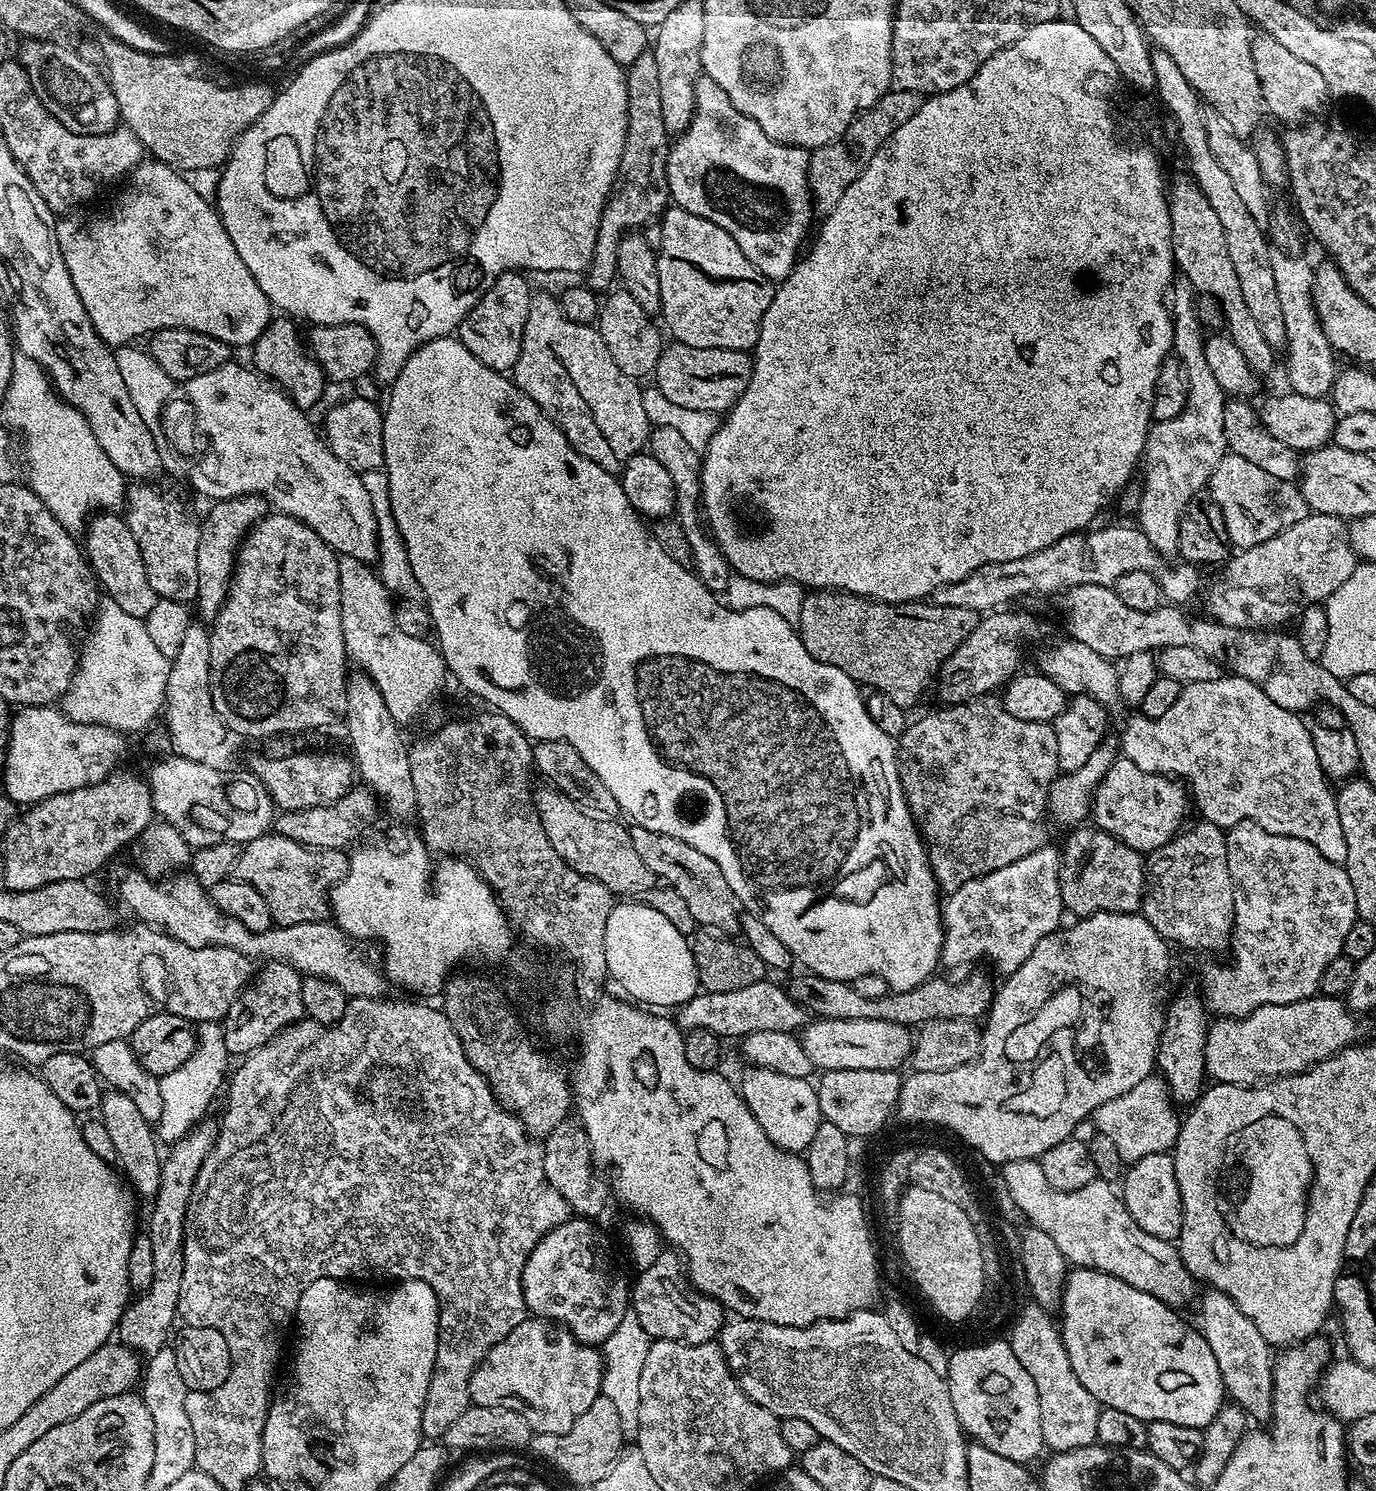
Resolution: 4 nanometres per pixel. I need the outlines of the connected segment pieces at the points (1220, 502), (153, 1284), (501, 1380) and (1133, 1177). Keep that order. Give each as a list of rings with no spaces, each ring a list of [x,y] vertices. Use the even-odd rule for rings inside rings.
[[[1225,454],[1212,471],[1210,481],[1210,495],[1212,501],[1221,508],[1228,521],[1228,539],[1237,549],[1253,548],[1280,532],[1285,532],[1294,522],[1302,522],[1302,518],[1309,515],[1310,509],[1306,501],[1302,501],[1296,508],[1284,504],[1284,498],[1290,494],[1290,486],[1286,480],[1280,479],[1276,486],[1270,490],[1272,498],[1262,494],[1250,478],[1246,478],[1246,458]],[[1252,520],[1252,524],[1248,524]]]
[[[201,1123],[199,1126],[193,1127],[186,1137],[188,1148],[192,1152],[196,1152],[193,1156],[188,1156],[185,1160],[180,1160],[172,1169],[167,1169],[167,1178],[161,1179],[160,1190],[154,1197],[156,1209],[152,1212],[152,1217],[148,1220],[148,1229],[146,1235],[150,1242],[153,1244],[153,1258],[154,1258],[154,1272],[151,1279],[147,1281],[144,1296],[140,1296],[131,1301],[129,1307],[124,1309],[120,1315],[120,1323],[118,1325],[118,1340],[119,1343],[128,1345],[129,1348],[136,1349],[141,1354],[151,1354],[157,1352],[160,1348],[165,1347],[166,1341],[164,1340],[173,1331],[172,1319],[177,1319],[178,1313],[176,1307],[178,1306],[178,1298],[180,1297],[180,1283],[182,1282],[182,1270],[184,1269],[184,1222],[190,1212],[190,1204],[188,1208],[188,1195],[194,1192],[194,1184],[198,1170],[202,1166],[204,1157],[212,1149],[214,1143],[214,1128],[210,1125]]]
[[[526,1318],[518,1326],[514,1326],[514,1330],[510,1330],[510,1334],[506,1338],[502,1338],[502,1342],[498,1342],[492,1349],[480,1359],[480,1364],[472,1371],[472,1377],[468,1383],[468,1399],[472,1404],[478,1406],[490,1406],[491,1408],[505,1408],[506,1410],[514,1410],[526,1420],[531,1426],[533,1433],[536,1434],[551,1434],[557,1436],[566,1430],[570,1430],[570,1426],[574,1426],[574,1422],[579,1416],[584,1414],[594,1402],[594,1398],[601,1395],[600,1383],[604,1377],[605,1363],[602,1359],[602,1352],[599,1347],[590,1344],[578,1343],[570,1334],[564,1334],[561,1340],[555,1340],[548,1333],[549,1325],[541,1322],[536,1318]]]
[[[1168,1152],[1148,1154],[1129,1168],[1132,1169],[1129,1172],[1127,1169],[1122,1176],[1122,1199],[1134,1222],[1138,1222],[1138,1226],[1142,1226],[1146,1234],[1154,1234],[1154,1238],[1179,1241],[1182,1230],[1182,1198],[1172,1156]]]

